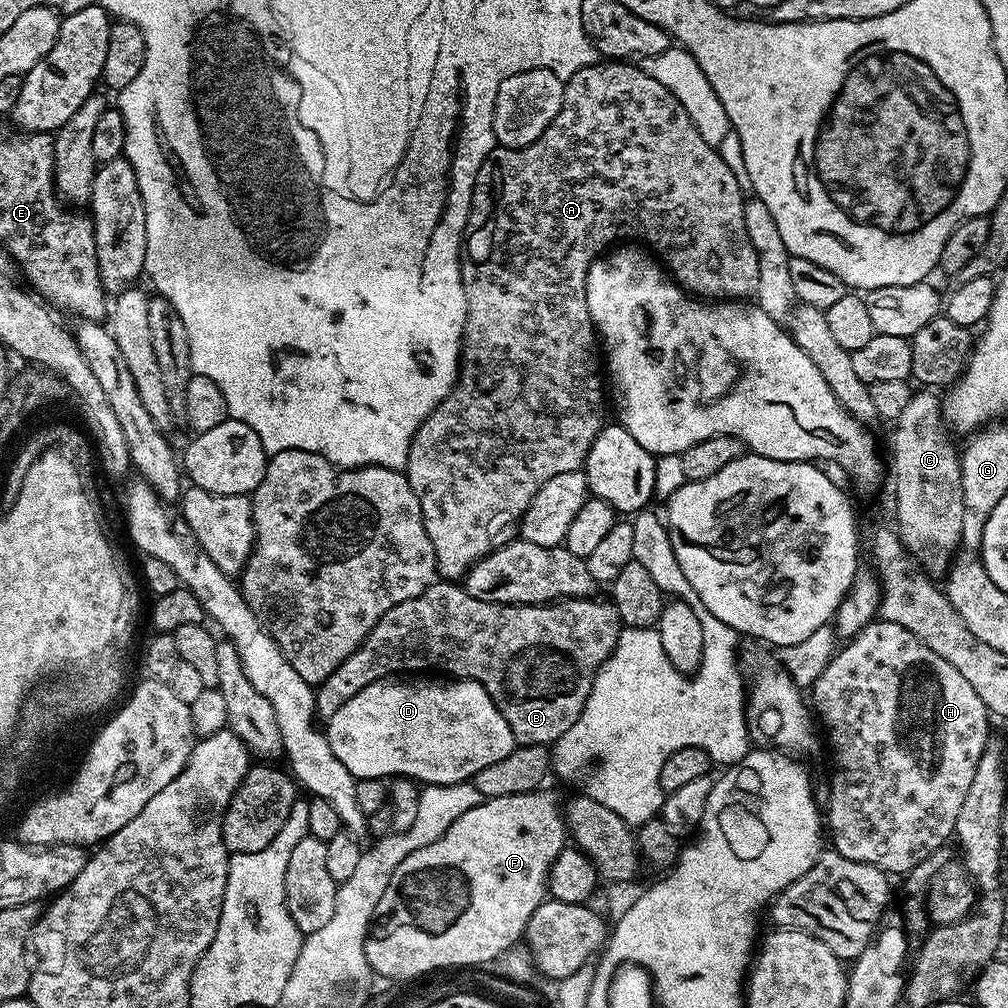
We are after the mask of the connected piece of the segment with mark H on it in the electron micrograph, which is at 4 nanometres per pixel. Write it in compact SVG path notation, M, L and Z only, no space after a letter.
M873 619L856 636L847 641L848 644L839 649L831 662L818 674L818 678L810 685L810 700L814 705L815 715L822 725L826 744L832 747L832 764L836 769L832 772L832 785L828 788L828 812L826 808L826 828L832 831L831 847L842 858L850 858L854 862L866 862L870 866L880 868L886 873L905 874L921 857L933 854L934 850L947 845L953 839L958 822L958 810L962 810L962 802L970 791L970 782L974 779L974 770L978 770L978 758L982 758L982 750L990 742L988 736L988 708L978 698L977 692L970 687L970 682L946 662L946 658L938 658L930 646L923 644L910 630L898 626L889 620Z

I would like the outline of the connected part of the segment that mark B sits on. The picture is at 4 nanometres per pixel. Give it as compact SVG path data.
M456 582L431 584L426 591L418 594L418 598L410 598L406 602L386 610L386 614L382 614L382 618L378 618L374 630L370 630L370 634L358 646L358 650L354 650L354 654L350 654L350 658L346 658L346 662L342 662L342 666L338 666L338 670L334 670L334 674L330 674L330 678L326 678L318 685L315 689L317 717L333 716L345 702L350 702L350 698L354 698L354 694L358 694L358 690L366 690L366 686L370 686L374 682L395 677L397 674L424 674L427 673L424 672L427 668L433 668L436 671L433 673L447 674L449 677L461 680L473 680L484 687L486 694L490 694L490 698L498 706L502 718L506 718L517 745L555 745L556 740L562 738L562 734L566 734L566 730L570 730L570 726L574 726L574 722L578 722L578 718L582 714L582 706L586 706L586 698L592 689L596 671L610 658L622 631L620 615L611 599L600 599L583 596L577 600L558 600L554 604L499 604L498 602L482 602L478 598L474 598Z

